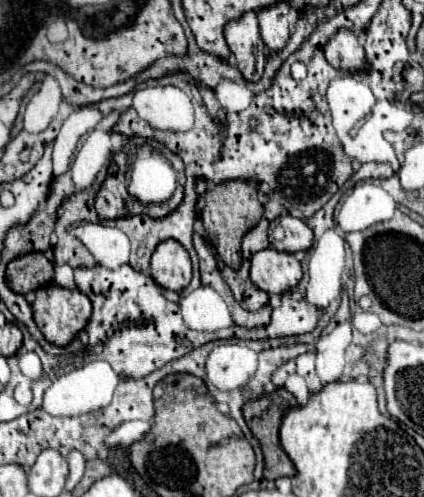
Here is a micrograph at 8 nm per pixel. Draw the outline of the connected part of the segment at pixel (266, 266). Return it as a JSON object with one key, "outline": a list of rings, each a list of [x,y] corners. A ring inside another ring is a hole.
{"outline":[[[266,247],[252,257],[250,279],[262,291],[280,295],[302,279],[302,267],[292,253]]]}

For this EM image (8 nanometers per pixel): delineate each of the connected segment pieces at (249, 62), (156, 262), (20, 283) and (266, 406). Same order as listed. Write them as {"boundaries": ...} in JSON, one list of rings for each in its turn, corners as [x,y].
{"boundaries":[[[[246,11],[238,19],[224,25],[224,37],[230,51],[236,55],[238,69],[246,81],[258,81],[264,73],[266,45],[262,43],[256,11]]],[[[166,239],[154,249],[150,271],[154,281],[164,289],[182,291],[192,279],[190,255],[178,241]]],[[[40,251],[18,255],[6,267],[6,281],[20,295],[26,295],[28,291],[34,291],[42,285],[48,285],[52,281],[52,275],[54,265]]],[[[278,387],[274,393],[262,395],[260,399],[246,401],[242,407],[244,419],[252,431],[252,435],[258,439],[262,453],[264,453],[264,477],[266,479],[278,479],[278,477],[292,477],[294,467],[288,455],[280,447],[280,467],[278,467],[278,427],[284,411],[288,407],[296,407],[296,399],[282,387]]]]}

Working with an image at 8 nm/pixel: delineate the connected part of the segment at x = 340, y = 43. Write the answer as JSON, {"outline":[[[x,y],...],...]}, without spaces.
{"outline":[[[338,29],[324,45],[324,55],[328,63],[336,69],[358,71],[362,67],[362,45],[350,29]]]}

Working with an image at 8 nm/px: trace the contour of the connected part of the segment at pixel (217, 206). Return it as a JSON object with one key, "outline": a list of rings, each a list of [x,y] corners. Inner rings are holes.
{"outline":[[[244,179],[224,181],[224,183],[218,183],[218,185],[214,185],[212,189],[206,191],[204,207],[202,207],[204,229],[210,235],[210,243],[214,245],[220,259],[226,265],[230,265],[232,269],[238,269],[240,261],[242,261],[242,255],[240,255],[242,235],[258,223],[258,219],[262,217],[262,211],[264,211],[264,207],[258,201],[256,189],[252,185],[248,185]]]}

